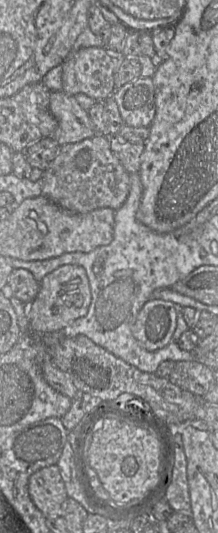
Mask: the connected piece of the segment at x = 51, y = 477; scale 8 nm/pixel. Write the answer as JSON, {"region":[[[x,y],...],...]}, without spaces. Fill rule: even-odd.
{"region":[[[57,464],[33,473],[28,488],[32,501],[45,517],[63,516],[68,495]]]}

